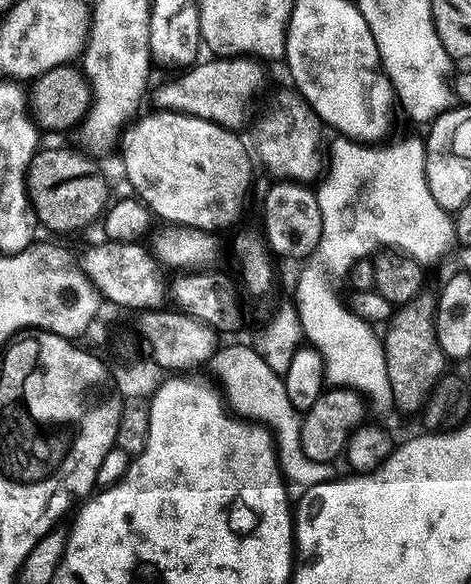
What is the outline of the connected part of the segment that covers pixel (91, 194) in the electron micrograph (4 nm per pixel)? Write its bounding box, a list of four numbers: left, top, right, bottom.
[27,147,108,232]

